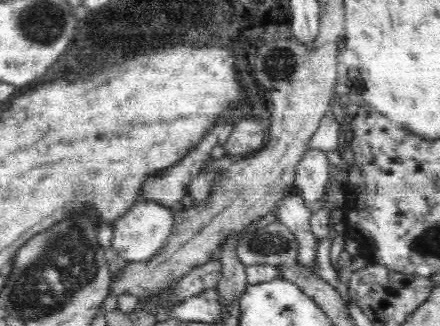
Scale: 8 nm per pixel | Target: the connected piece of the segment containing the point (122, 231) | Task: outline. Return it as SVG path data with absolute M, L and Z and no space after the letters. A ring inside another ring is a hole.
M140 199L122 218L113 222L111 247L124 261L148 261L156 256L171 238L175 224L174 211L152 200Z

